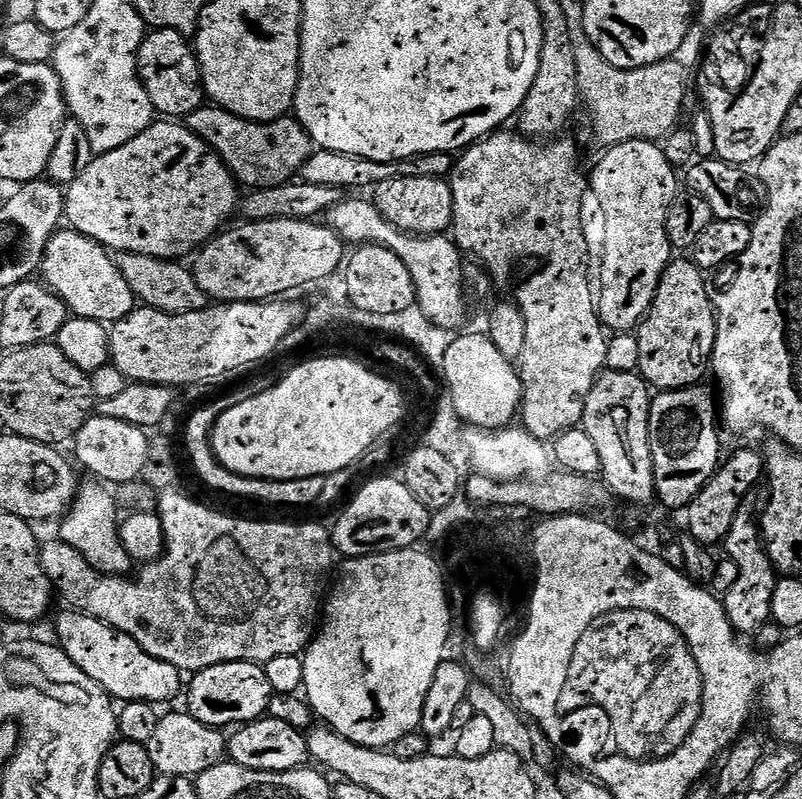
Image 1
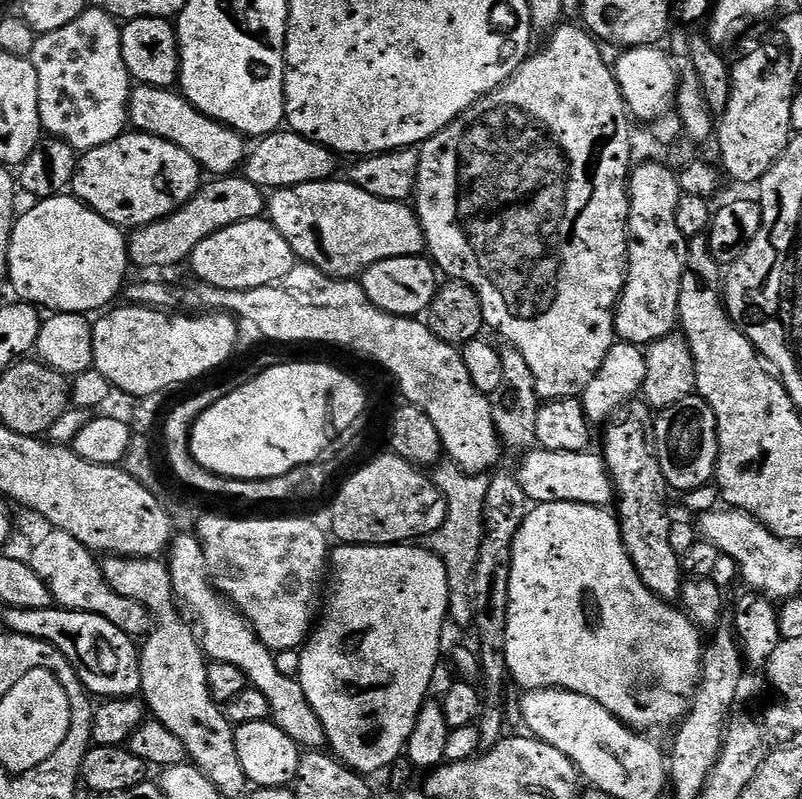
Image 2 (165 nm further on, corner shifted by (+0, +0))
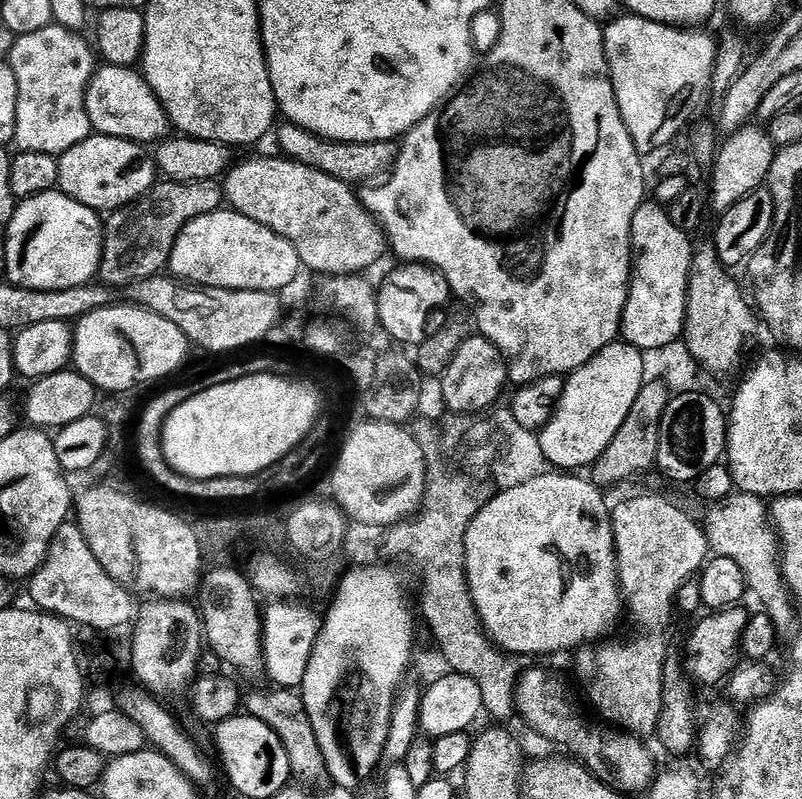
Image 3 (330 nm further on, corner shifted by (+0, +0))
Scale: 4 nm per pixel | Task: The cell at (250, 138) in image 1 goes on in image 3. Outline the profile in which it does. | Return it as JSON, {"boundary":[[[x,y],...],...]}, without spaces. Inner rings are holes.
{"boundary":[[[106,66],[97,71],[89,85],[87,106],[92,127],[101,136],[133,140],[136,144],[148,146],[151,140],[163,142],[169,139],[171,132],[168,131],[174,128],[164,101],[148,84],[147,76],[135,67]]]}

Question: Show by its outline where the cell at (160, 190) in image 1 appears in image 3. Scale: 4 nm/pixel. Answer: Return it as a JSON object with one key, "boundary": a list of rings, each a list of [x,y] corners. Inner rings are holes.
{"boundary":[[[93,134],[77,148],[64,153],[62,160],[66,167],[59,187],[87,208],[127,209],[137,200],[144,199],[158,183],[158,160],[155,155],[148,156],[148,151],[145,145],[136,144],[133,140]]]}

